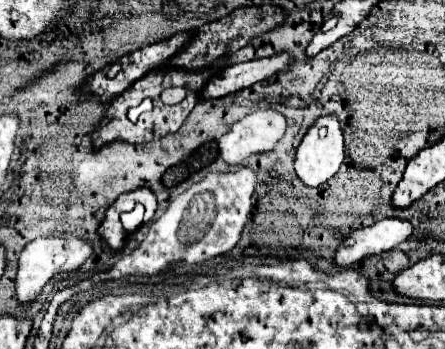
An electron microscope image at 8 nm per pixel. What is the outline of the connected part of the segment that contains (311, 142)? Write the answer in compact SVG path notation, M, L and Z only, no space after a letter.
M328 113L328 115L320 115L310 129L306 131L298 151L296 151L296 175L308 185L308 187L318 187L324 181L328 181L330 177L336 175L336 171L340 169L344 161L344 141L342 141L342 123L338 121L336 113Z

